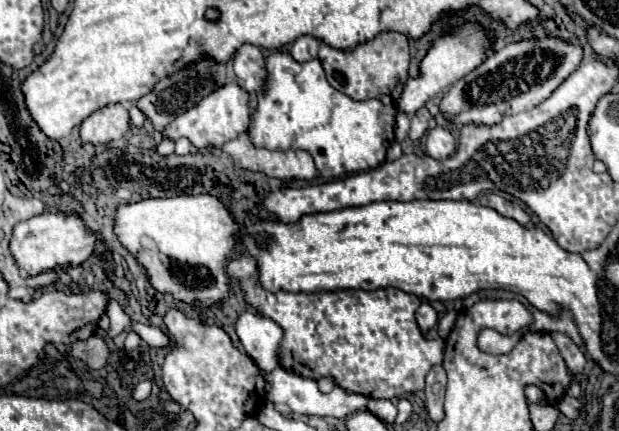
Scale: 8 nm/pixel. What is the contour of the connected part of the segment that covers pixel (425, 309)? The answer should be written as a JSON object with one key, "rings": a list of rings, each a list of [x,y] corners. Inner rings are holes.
{"rings":[[[422,302],[418,312],[416,312],[416,322],[420,326],[422,332],[428,332],[436,322],[438,322],[438,316],[436,316],[436,310],[432,308],[430,302]]]}

